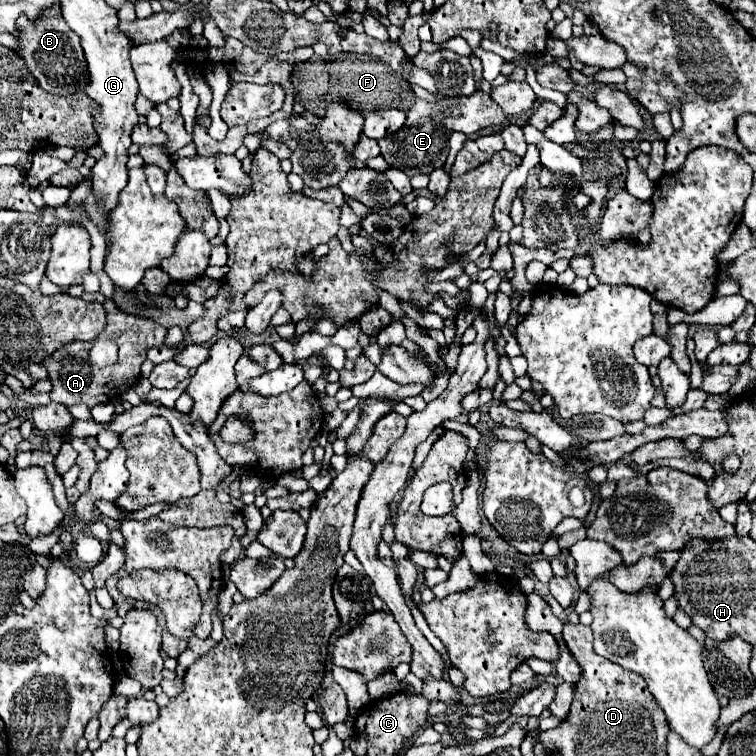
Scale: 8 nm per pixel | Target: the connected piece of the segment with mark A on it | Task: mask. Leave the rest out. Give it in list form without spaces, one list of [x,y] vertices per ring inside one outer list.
[[[112,300],[104,302],[104,308],[108,312],[108,324],[102,332],[102,338],[118,338],[118,360],[114,366],[108,368],[94,368],[88,362],[88,348],[90,342],[70,342],[62,348],[58,348],[50,358],[44,360],[44,366],[50,374],[50,382],[54,384],[50,398],[54,402],[60,402],[64,406],[72,404],[86,404],[88,408],[94,408],[96,404],[106,404],[116,398],[120,398],[126,390],[130,390],[138,378],[140,378],[140,366],[146,358],[146,350],[158,344],[164,344],[166,328],[154,320],[138,318],[132,314],[124,314],[116,308]]]

